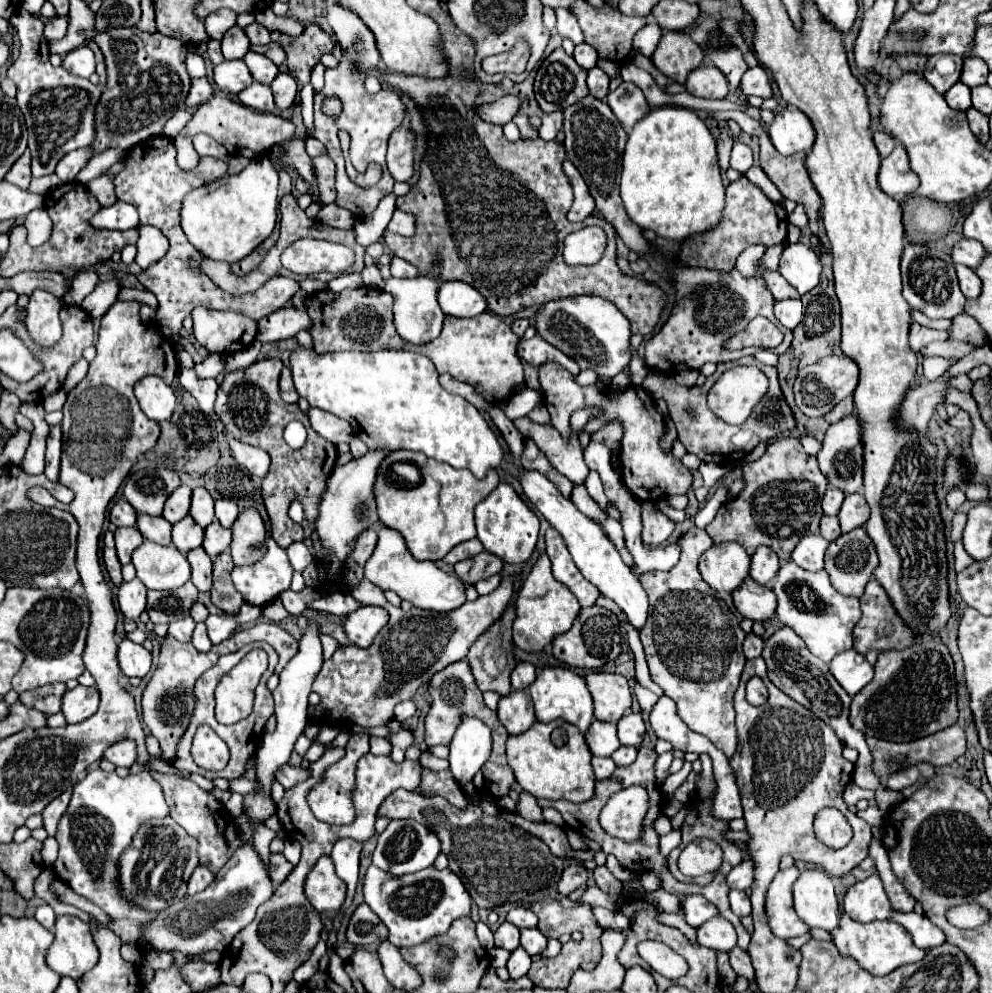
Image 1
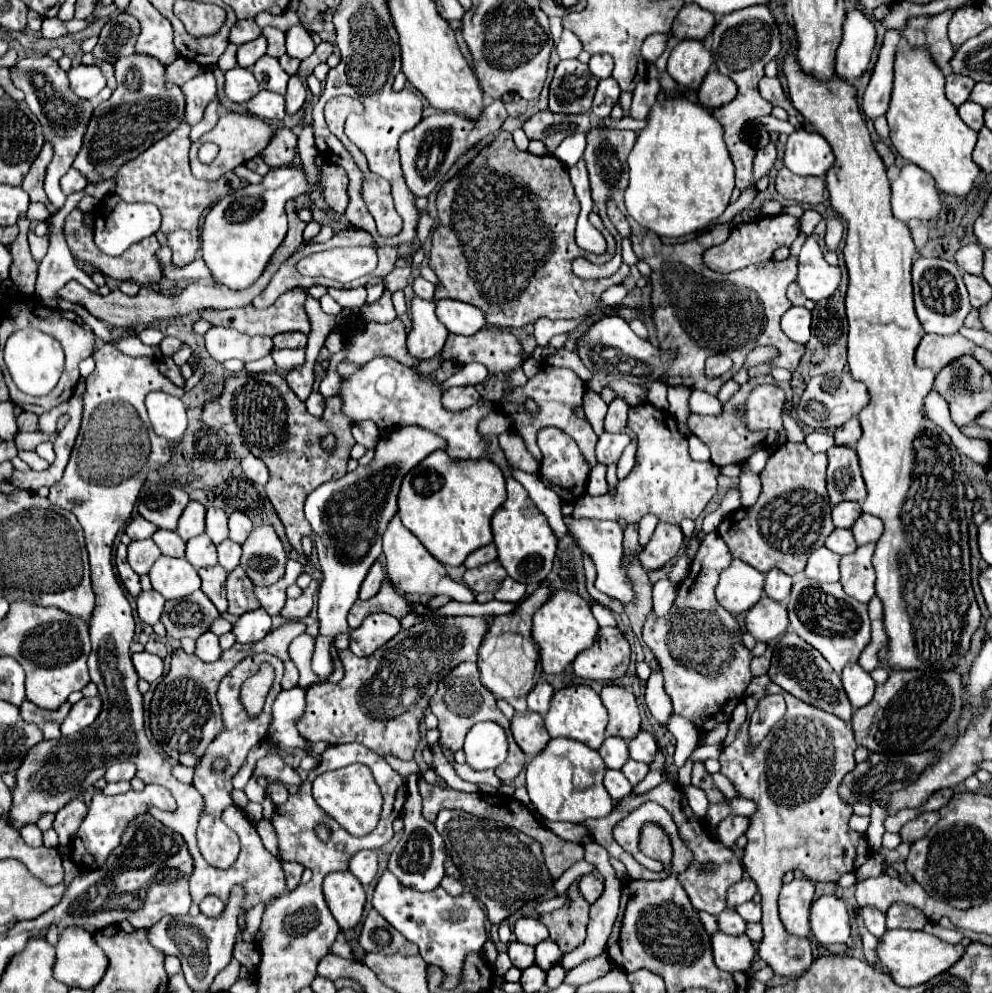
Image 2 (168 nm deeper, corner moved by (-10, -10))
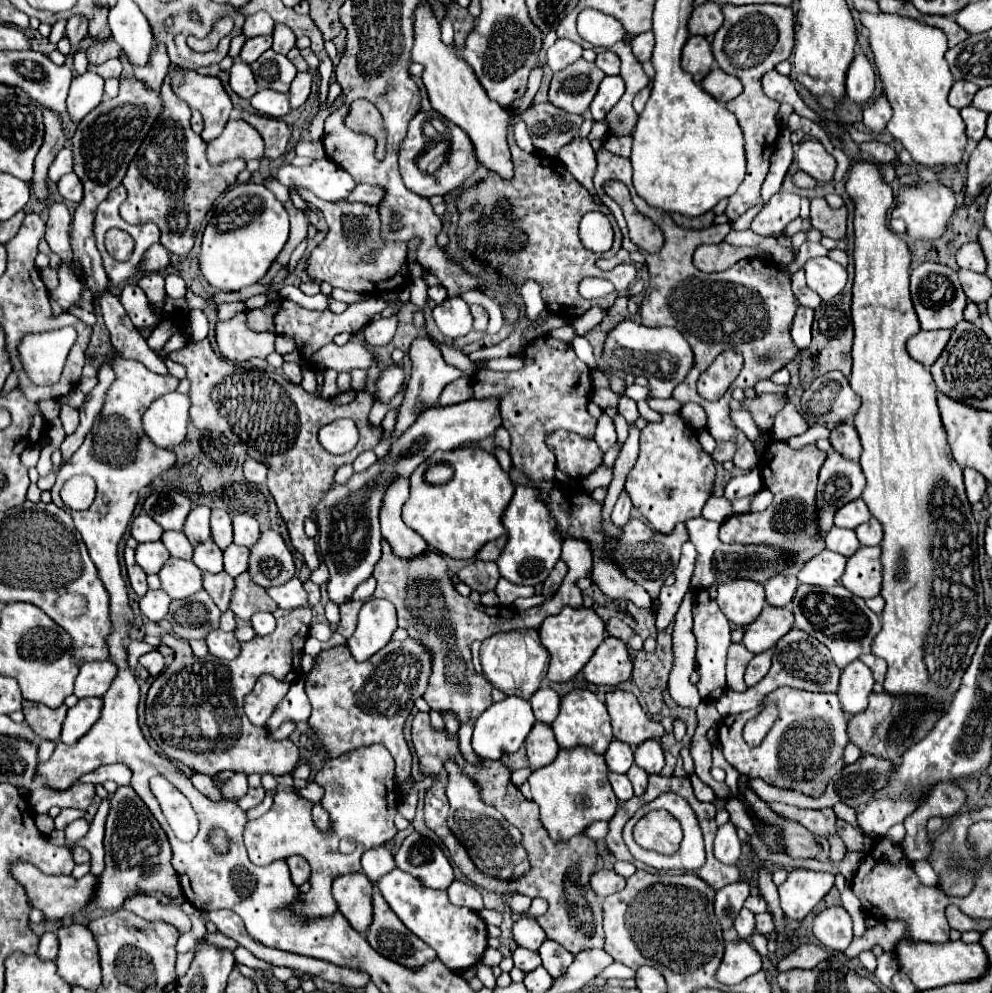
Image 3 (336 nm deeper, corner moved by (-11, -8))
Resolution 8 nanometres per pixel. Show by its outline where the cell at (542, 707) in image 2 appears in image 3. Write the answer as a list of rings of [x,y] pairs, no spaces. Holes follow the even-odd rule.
[[[541,688],[531,696],[531,706],[535,712],[535,718],[543,724],[551,724],[557,718],[559,712],[559,696],[551,688]]]

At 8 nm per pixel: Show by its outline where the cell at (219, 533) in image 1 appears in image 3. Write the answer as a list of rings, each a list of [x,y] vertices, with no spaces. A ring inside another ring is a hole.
[[[231,544],[225,550],[225,572],[231,578],[237,578],[239,574],[247,572],[247,568],[249,568],[249,548]]]

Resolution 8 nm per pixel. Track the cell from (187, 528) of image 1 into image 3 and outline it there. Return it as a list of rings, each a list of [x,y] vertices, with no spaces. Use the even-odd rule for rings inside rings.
[[[213,540],[195,546],[193,562],[205,572],[211,572],[211,574],[223,572],[223,552],[219,550],[219,546]]]

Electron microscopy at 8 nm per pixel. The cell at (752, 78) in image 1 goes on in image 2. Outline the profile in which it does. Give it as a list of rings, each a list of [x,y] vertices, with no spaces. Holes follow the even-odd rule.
[[[764,76],[764,78],[760,80],[758,88],[760,88],[762,98],[768,100],[772,106],[780,106],[780,108],[784,108],[788,114],[792,114],[792,116],[796,114],[796,108],[792,106],[790,98],[784,94],[782,84],[780,84],[778,78],[766,78],[766,76]]]

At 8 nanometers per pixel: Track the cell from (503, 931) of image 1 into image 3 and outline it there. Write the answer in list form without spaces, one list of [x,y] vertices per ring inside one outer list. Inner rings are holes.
[[[517,948],[517,950],[513,952],[513,960],[515,960],[515,966],[517,966],[519,970],[523,970],[523,972],[531,972],[531,970],[535,970],[537,966],[541,966],[539,954],[537,954],[537,952],[529,952],[529,950],[525,950],[525,948]]]

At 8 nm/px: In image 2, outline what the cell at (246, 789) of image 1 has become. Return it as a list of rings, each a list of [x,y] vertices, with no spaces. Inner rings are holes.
[[[270,782],[266,788],[266,796],[274,802],[274,806],[282,806],[288,800],[288,790],[284,784],[278,782]]]

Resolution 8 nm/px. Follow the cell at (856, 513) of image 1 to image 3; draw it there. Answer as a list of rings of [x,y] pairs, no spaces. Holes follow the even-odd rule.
[[[875,518],[857,526],[855,534],[857,534],[857,538],[863,546],[879,546],[881,540],[883,540],[883,528],[881,528],[879,520],[875,520]]]

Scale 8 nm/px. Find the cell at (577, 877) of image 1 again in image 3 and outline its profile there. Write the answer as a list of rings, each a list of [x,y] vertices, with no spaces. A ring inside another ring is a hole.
[[[599,870],[591,876],[591,888],[599,898],[605,898],[625,888],[625,878],[619,876],[615,870]]]

